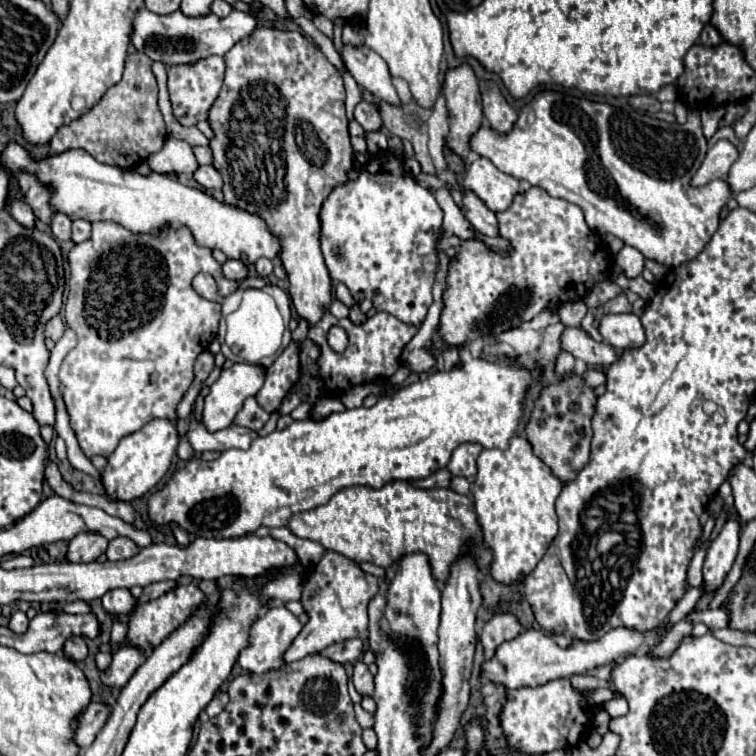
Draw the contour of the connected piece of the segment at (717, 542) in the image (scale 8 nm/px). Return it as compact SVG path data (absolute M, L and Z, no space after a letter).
M729 517L709 547L709 553L703 565L703 581L705 581L703 591L715 591L719 585L723 585L727 571L731 569L737 557L739 535L741 535L741 523Z

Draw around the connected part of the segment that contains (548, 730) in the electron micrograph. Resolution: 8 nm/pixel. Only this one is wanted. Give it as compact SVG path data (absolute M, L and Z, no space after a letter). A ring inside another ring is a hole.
M569 679L549 681L539 687L519 687L507 689L505 703L499 713L499 721L511 749L517 749L525 755L543 755L555 749L573 749L577 747L591 729L591 711L597 713L603 705L621 693L611 687L593 689L589 695L577 691Z

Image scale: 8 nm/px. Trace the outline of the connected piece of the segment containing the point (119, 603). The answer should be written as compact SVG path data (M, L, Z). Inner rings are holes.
M111 589L103 597L103 607L109 615L129 613L129 609L133 609L135 603L137 603L137 599L131 595L129 589Z

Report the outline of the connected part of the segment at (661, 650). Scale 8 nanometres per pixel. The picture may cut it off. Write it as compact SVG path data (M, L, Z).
M681 619L679 623L671 625L671 629L669 629L667 635L663 637L663 641L661 641L657 647L653 647L653 649L649 651L649 655L655 657L655 659L669 657L669 655L681 645L681 641L683 641L689 633L691 633L691 623L685 621L685 619Z

